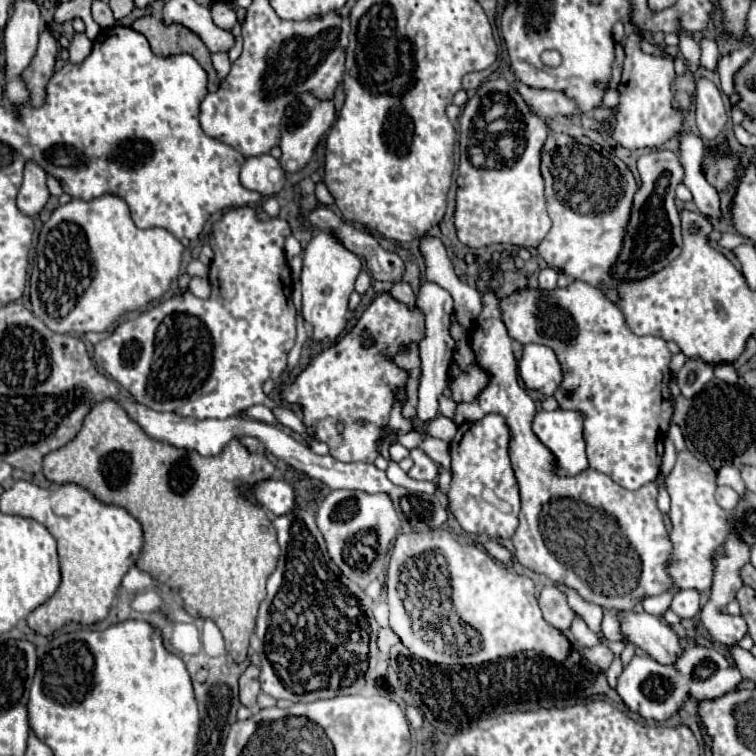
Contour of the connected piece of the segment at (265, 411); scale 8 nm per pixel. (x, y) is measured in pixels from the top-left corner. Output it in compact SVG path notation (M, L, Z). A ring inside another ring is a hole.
M254 405L254 407L250 407L250 409L246 411L246 415L252 417L252 419L256 419L256 421L262 419L264 423L276 423L272 411L270 411L266 405Z

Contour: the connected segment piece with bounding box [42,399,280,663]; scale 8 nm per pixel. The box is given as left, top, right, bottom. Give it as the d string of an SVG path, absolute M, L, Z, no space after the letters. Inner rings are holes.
M106 399L90 409L80 433L68 445L44 457L42 473L52 483L76 483L90 491L98 501L124 507L142 525L144 533L144 547L136 567L152 575L154 581L178 591L184 609L192 617L212 619L224 635L228 655L236 663L246 661L258 605L266 597L266 579L276 569L280 555L276 529L266 517L266 511L238 495L242 485L272 477L274 465L264 455L250 455L238 439L230 441L218 457L210 459L188 449L152 441L116 401Z

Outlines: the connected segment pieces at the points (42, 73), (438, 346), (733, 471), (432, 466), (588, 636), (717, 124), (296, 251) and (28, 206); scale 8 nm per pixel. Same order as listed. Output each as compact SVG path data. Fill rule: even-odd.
M42 29L36 57L32 59L32 65L22 72L22 80L28 83L28 89L32 93L32 107L42 107L46 99L46 83L54 73L56 53L58 45L54 35L48 29Z
M424 281L416 295L416 305L426 313L426 339L420 341L420 385L418 385L418 419L428 423L438 415L438 399L446 389L448 357L452 357L452 337L448 337L448 325L452 315L452 295L438 283Z
M722 467L718 471L718 485L728 485L732 487L736 493L740 493L740 497L744 497L744 481L740 477L740 471L736 467Z
M412 449L410 457L412 457L414 465L408 471L408 477L418 479L418 481L434 481L438 477L438 465L426 453L414 453L414 449Z
M576 617L576 619L572 621L570 631L574 633L574 637L576 637L582 645L598 645L598 643L600 643L600 641L598 641L598 637L588 629L588 625L586 625L580 617Z
M706 77L698 79L694 109L696 109L696 125L700 135L704 139L716 139L726 125L728 113L724 109L718 87Z
M290 235L286 238L284 251L286 258L290 260L295 256L300 255L303 249L296 238L293 235Z
M26 161L24 183L22 183L22 189L18 193L20 211L34 217L44 209L48 197L50 197L50 193L46 187L46 171L38 163Z

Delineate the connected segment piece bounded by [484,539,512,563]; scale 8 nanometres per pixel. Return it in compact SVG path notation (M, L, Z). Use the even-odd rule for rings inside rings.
M488 541L488 543L484 543L484 549L494 557L494 559L498 559L498 561L502 561L502 563L510 563L512 561L512 553L506 549L506 547L502 547L498 541Z

